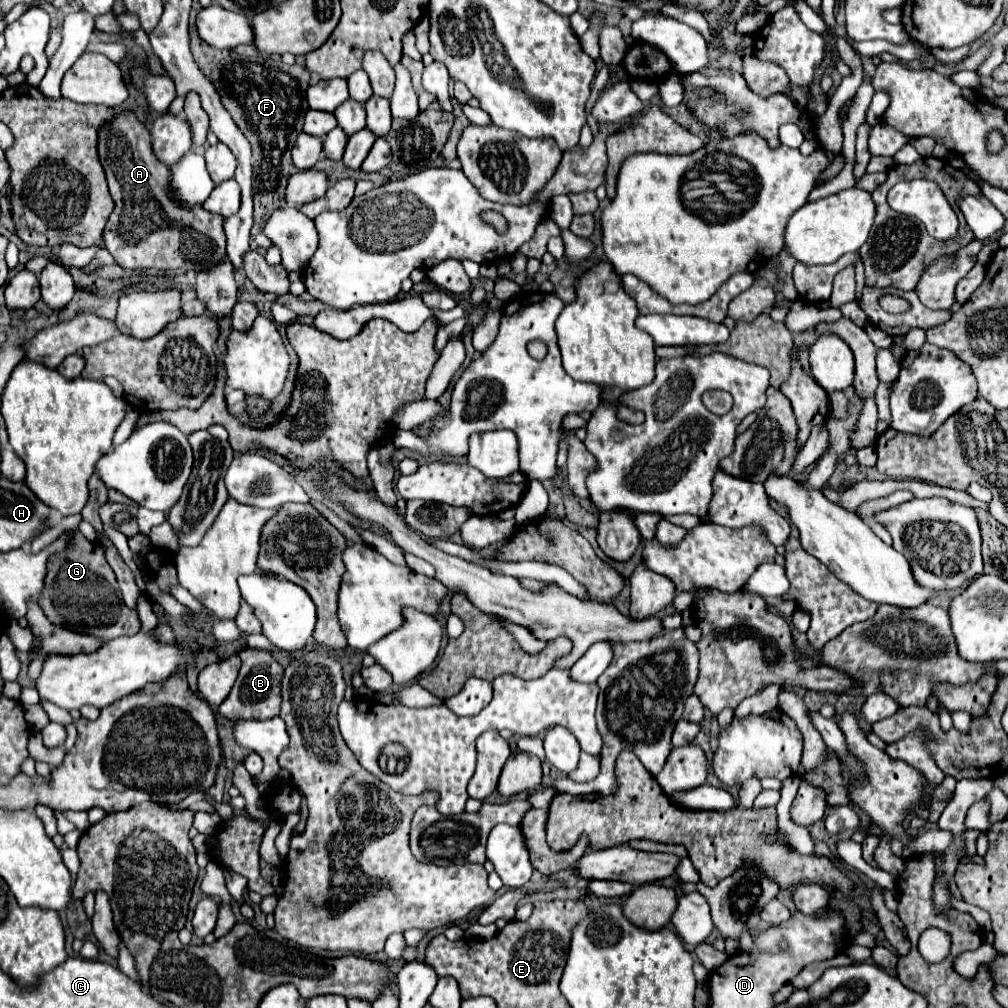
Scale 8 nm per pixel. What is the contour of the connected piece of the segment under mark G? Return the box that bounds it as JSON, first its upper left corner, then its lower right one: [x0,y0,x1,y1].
[39,531,141,641]

